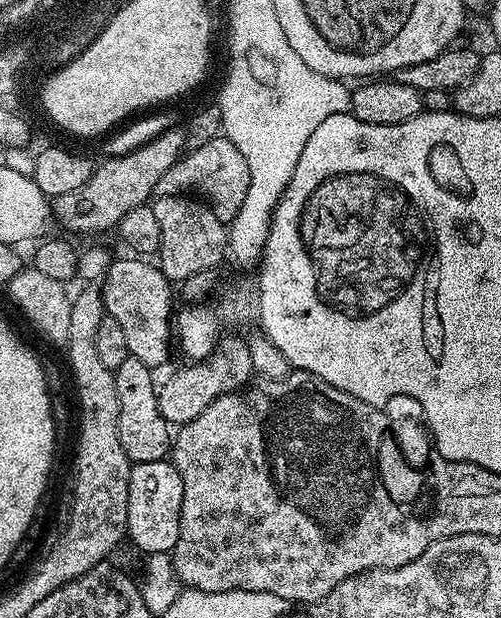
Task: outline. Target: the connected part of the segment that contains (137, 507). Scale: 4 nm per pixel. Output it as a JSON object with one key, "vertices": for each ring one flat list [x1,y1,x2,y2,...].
{"vertices":[[166,460,163,462,139,462,130,469,129,472,129,491,127,492,127,531,128,541,133,541,139,549,142,550,142,555,150,554,169,554,175,548,175,544,179,540,179,516,183,508,183,480,179,476,179,472,174,468,172,461]]}

